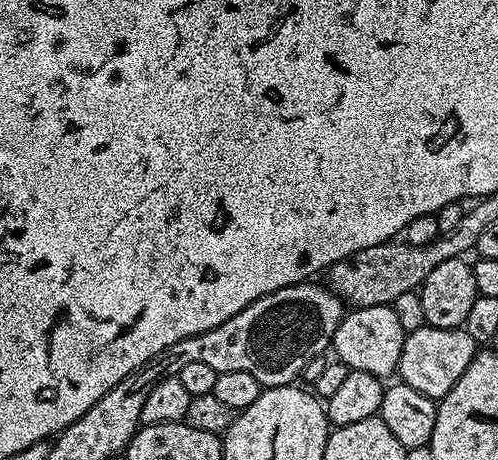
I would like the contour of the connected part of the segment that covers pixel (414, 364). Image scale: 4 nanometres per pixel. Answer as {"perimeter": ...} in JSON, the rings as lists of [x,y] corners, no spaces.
{"perimeter":[[[424,324],[418,331],[405,336],[398,370],[399,380],[414,387],[414,391],[422,391],[422,395],[427,397],[433,399],[445,397],[450,387],[454,387],[458,379],[462,379],[462,371],[470,367],[476,352],[478,342],[464,328],[439,329]]]}

